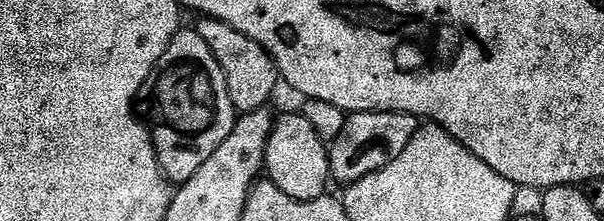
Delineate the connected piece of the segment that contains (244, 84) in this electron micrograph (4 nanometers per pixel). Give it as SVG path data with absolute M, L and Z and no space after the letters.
M202 18L199 23L196 26L197 32L204 40L204 44L208 44L208 48L212 48L212 56L216 56L216 60L224 72L228 84L228 96L232 96L235 111L239 115L244 115L263 109L269 103L266 101L273 96L274 89L280 86L278 67L270 59L268 52L264 48L260 48L260 44L256 44L256 40L252 40L244 32L236 32L236 28L232 28L220 20Z

